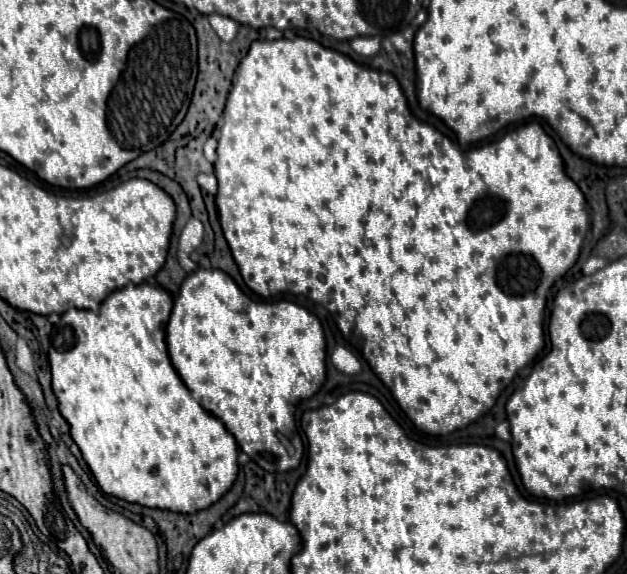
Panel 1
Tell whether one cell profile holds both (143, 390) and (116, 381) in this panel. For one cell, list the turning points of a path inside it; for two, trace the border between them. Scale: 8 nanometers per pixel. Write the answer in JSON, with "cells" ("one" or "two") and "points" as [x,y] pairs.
{"cells":"one","points":[[129,385]]}

